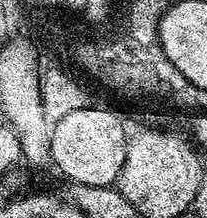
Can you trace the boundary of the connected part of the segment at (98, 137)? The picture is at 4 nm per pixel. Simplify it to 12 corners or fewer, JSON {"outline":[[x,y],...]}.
{"outline":[[112,109],[53,121],[50,164],[71,185],[109,188],[128,131]]}

